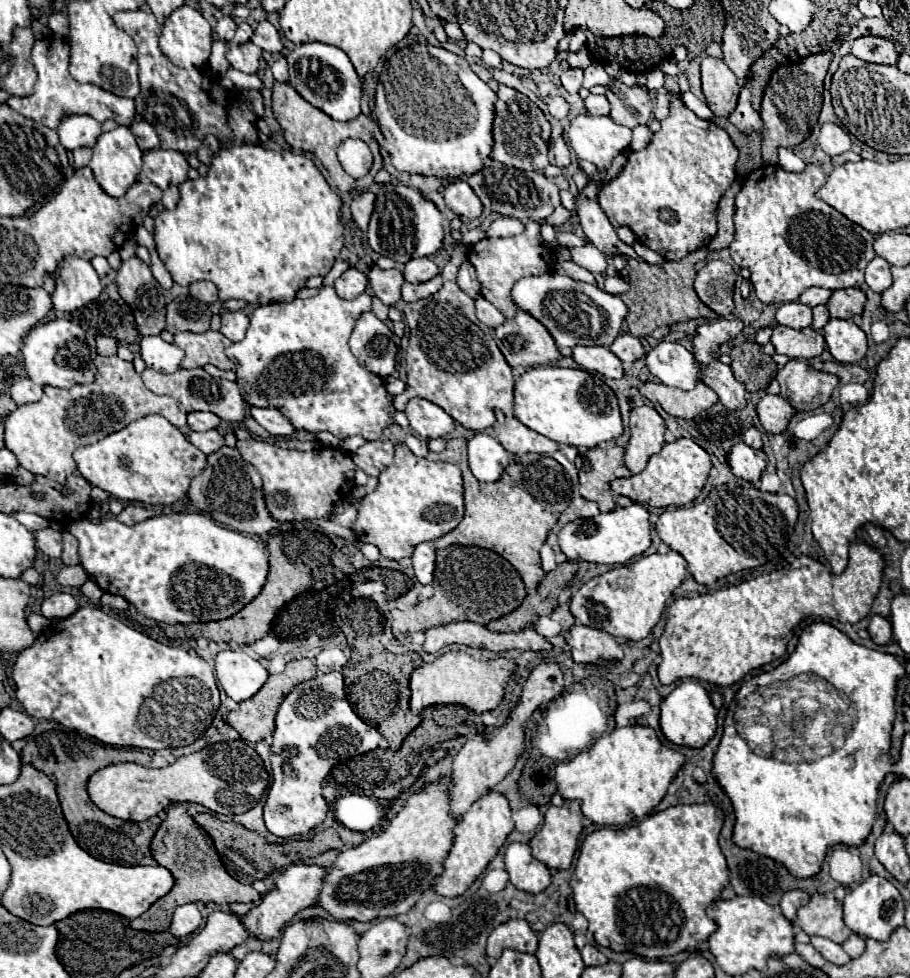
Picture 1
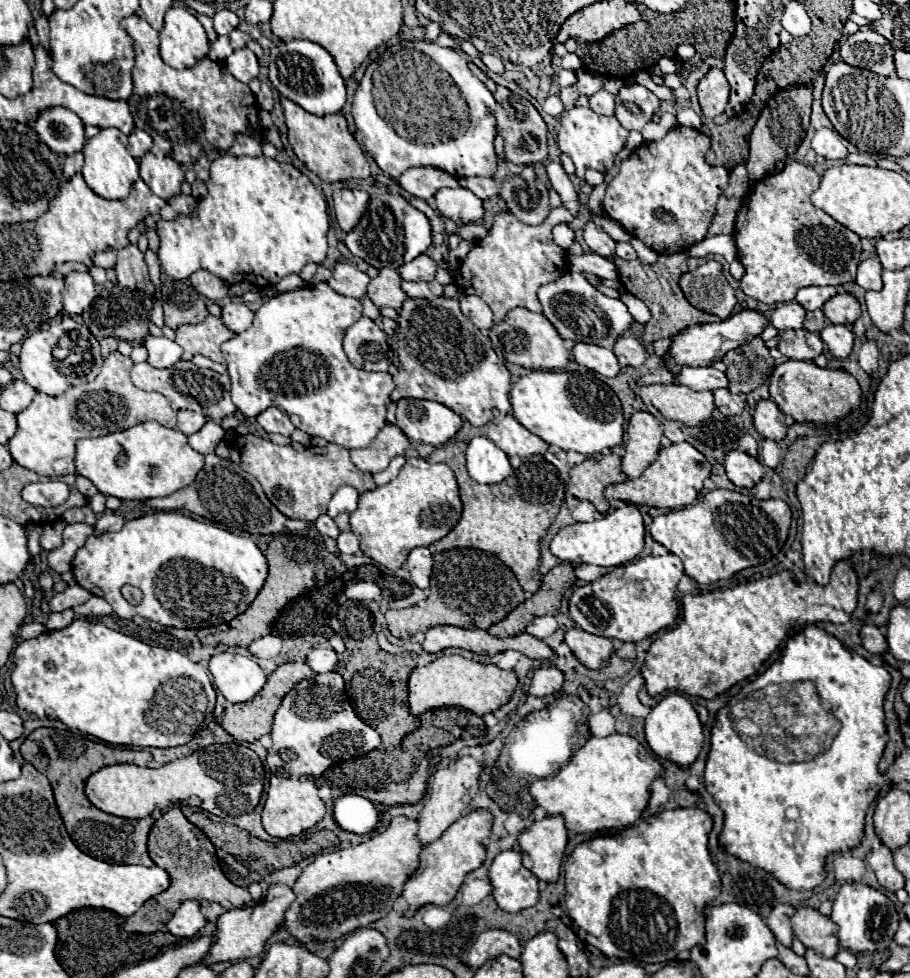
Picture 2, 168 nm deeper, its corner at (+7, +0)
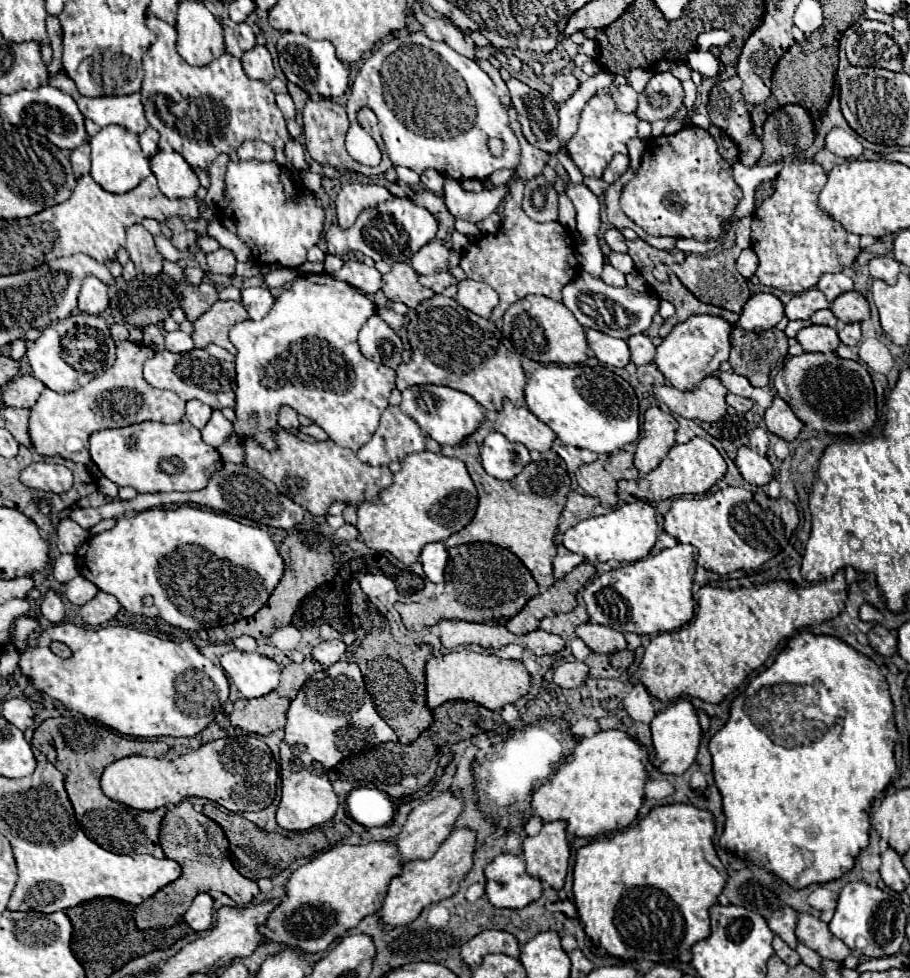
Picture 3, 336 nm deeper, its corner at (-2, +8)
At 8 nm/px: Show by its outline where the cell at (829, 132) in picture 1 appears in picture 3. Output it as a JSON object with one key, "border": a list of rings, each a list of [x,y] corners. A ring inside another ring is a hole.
{"border":[[[833,128],[833,130],[827,134],[825,146],[827,146],[835,156],[841,156],[841,158],[859,158],[859,156],[863,154],[861,142],[859,142],[855,136],[851,136],[849,132],[845,132],[843,128]]]}

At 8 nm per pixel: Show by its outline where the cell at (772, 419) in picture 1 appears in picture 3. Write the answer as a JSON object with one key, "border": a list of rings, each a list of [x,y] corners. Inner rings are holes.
{"border":[[[775,396],[773,404],[769,410],[765,410],[765,424],[769,428],[769,432],[773,432],[775,436],[791,442],[799,436],[803,422],[791,412],[789,404],[785,400],[781,400],[779,396]]]}

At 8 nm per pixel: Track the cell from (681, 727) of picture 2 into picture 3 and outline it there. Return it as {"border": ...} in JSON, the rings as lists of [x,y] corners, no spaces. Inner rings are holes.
{"border":[[[681,698],[673,702],[665,712],[655,716],[651,722],[651,740],[655,750],[653,766],[661,774],[683,774],[695,762],[699,740],[701,740],[701,728],[699,728],[693,706]]]}

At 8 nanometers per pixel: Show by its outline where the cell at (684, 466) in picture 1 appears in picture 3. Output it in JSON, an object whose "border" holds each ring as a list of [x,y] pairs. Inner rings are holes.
{"border":[[[693,438],[687,444],[675,444],[667,458],[647,476],[635,480],[635,482],[627,482],[621,480],[619,482],[619,492],[627,492],[635,498],[641,500],[649,500],[649,502],[661,502],[673,496],[683,496],[683,494],[705,494],[719,478],[723,478],[723,474],[727,472],[727,464],[723,460],[723,456],[719,454],[719,450],[703,440],[703,438]]]}

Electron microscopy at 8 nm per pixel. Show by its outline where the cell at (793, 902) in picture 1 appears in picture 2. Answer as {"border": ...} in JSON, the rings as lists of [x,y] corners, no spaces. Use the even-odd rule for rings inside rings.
{"border":[[[776,904],[768,916],[768,926],[770,930],[774,932],[776,940],[786,944],[788,948],[792,946],[792,938],[794,938],[794,932],[792,932],[792,926],[790,926],[790,918],[792,914],[796,912],[796,908],[792,904]]]}

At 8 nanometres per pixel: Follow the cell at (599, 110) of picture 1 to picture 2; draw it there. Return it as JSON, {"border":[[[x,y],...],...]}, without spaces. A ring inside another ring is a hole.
{"border":[[[600,90],[594,96],[590,96],[590,104],[588,104],[596,114],[604,114],[604,116],[612,116],[614,114],[614,94]]]}

